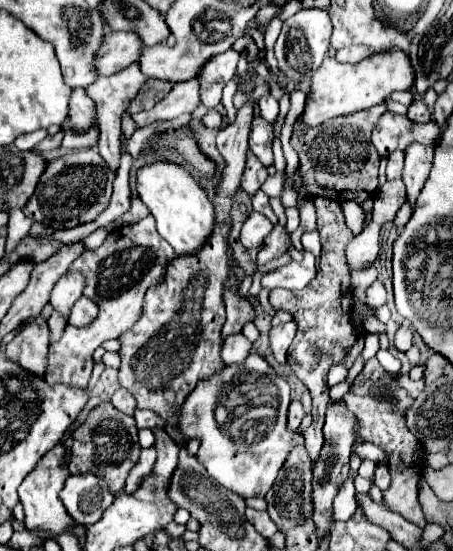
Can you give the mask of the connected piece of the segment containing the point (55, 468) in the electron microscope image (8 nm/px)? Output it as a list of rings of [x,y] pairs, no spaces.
[[[58,442],[58,446],[54,446],[52,450],[48,450],[38,466],[22,480],[20,488],[18,488],[18,496],[20,496],[20,502],[24,506],[24,514],[26,514],[26,528],[32,530],[32,528],[42,528],[42,530],[52,530],[56,534],[64,532],[70,524],[70,516],[66,514],[66,508],[62,506],[60,498],[58,498],[58,492],[62,490],[66,478],[70,476],[70,470],[68,470],[68,464],[66,464],[66,444],[64,442]]]

